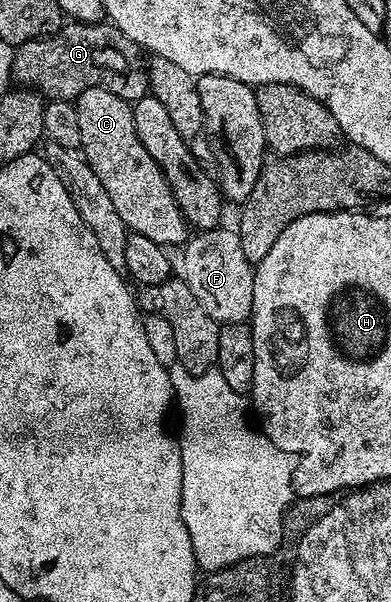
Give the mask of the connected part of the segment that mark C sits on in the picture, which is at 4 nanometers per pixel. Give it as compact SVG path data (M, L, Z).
M98 86L87 88L87 92L76 98L75 105L79 112L80 153L91 172L99 176L99 184L107 188L107 196L111 196L125 229L147 236L147 240L155 240L155 244L166 248L180 247L190 237L191 227L159 164L139 141L132 105L115 96L115 92L107 92L107 88Z

